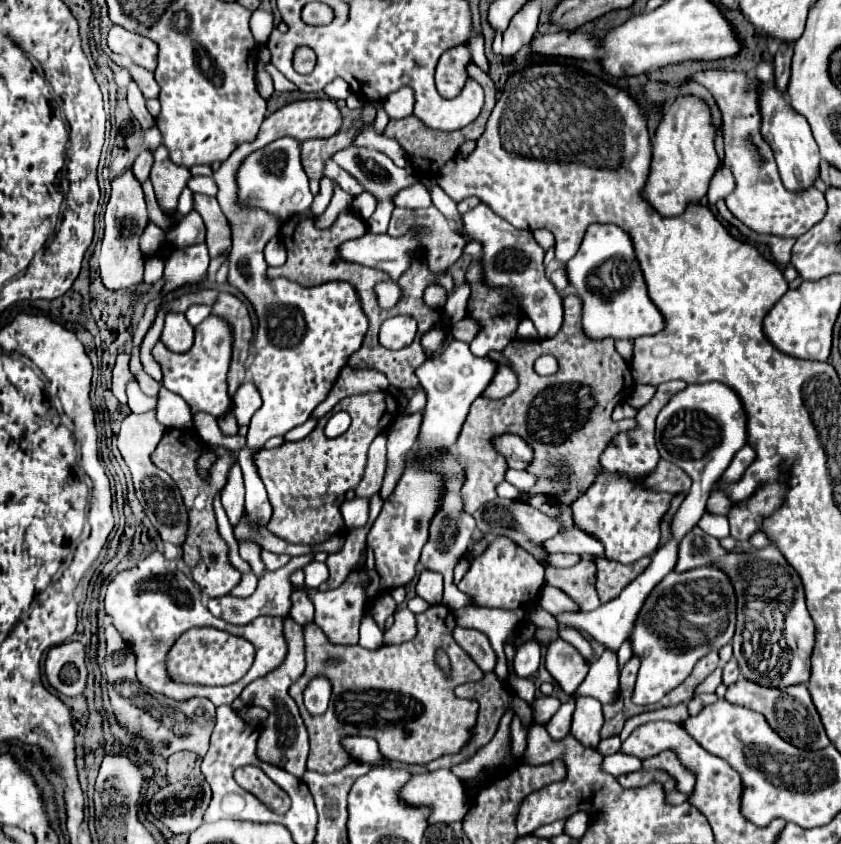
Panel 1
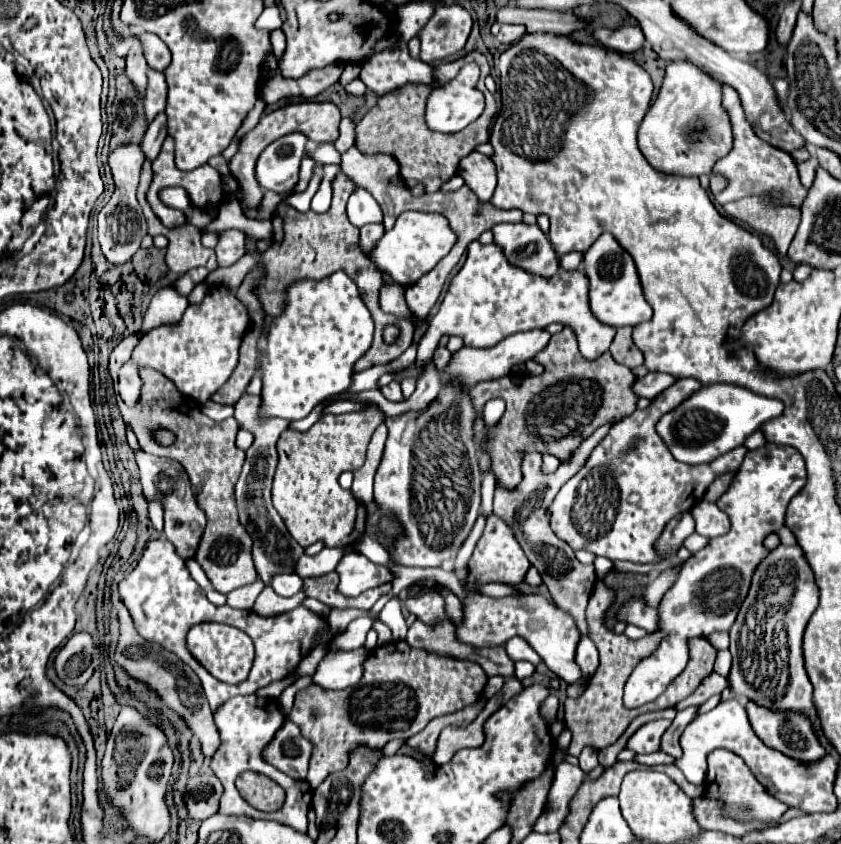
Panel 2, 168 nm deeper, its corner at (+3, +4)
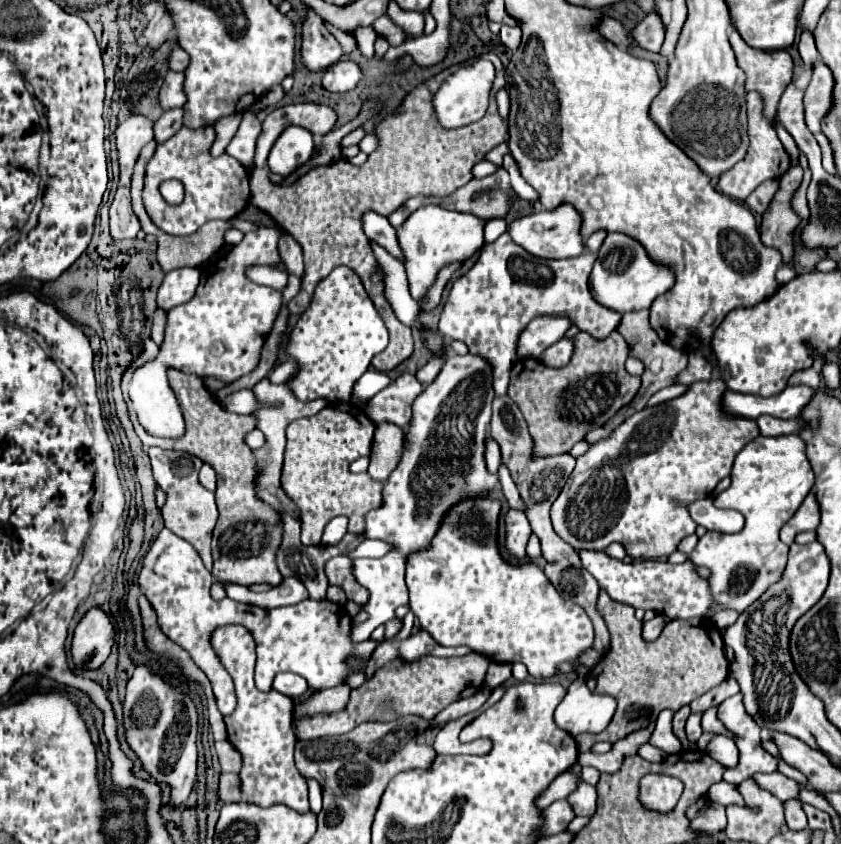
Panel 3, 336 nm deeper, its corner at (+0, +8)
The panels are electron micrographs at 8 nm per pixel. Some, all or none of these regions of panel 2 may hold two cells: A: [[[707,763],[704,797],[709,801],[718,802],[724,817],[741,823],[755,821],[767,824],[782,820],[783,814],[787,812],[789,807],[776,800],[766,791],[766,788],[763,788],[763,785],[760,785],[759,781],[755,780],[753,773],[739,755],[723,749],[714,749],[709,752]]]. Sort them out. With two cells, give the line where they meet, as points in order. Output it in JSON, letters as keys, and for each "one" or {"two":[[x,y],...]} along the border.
{"A":"one"}

